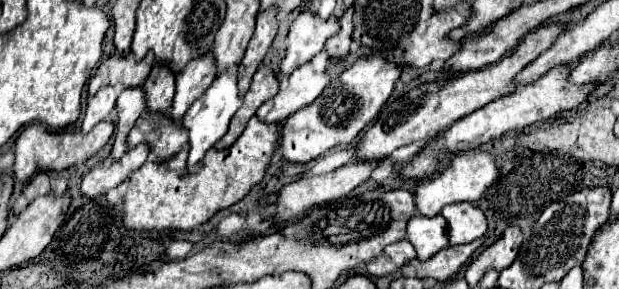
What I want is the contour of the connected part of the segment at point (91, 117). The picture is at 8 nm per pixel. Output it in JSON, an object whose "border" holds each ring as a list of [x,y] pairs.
{"border":[[[107,86],[105,90],[99,90],[87,102],[87,110],[85,110],[85,116],[83,116],[81,132],[89,134],[95,128],[95,124],[107,120],[109,114],[111,114],[111,110],[115,108],[115,100],[117,100],[117,92],[111,86]]]}

